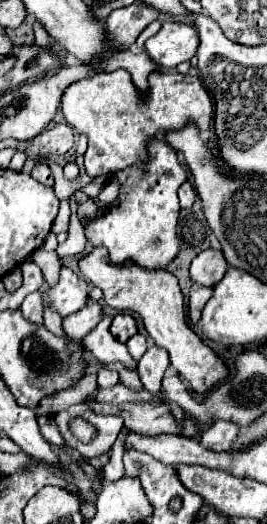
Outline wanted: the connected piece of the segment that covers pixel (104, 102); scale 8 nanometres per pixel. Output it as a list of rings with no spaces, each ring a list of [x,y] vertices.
[[[127,70],[97,72],[93,78],[69,84],[61,98],[65,120],[79,132],[87,134],[89,148],[85,152],[85,172],[95,178],[123,170],[131,164],[147,160],[147,140],[167,130],[179,130],[187,122],[209,130],[213,118],[213,102],[197,74],[153,72],[149,76],[149,94],[141,96],[133,86]]]

